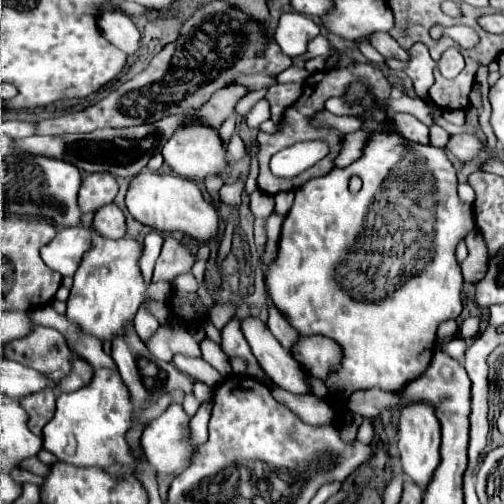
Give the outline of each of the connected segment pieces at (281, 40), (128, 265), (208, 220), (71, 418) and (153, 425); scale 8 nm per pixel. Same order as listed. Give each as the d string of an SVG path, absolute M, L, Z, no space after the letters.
M299 12L281 14L281 20L275 30L275 40L283 54L289 58L303 56L311 38L319 34L319 24L313 18L307 18Z
M93 234L93 248L83 256L83 262L79 270L73 276L73 288L67 298L67 320L73 322L81 332L91 334L99 338L101 342L111 342L119 334L123 334L133 322L139 302L145 296L153 296L153 300L163 300L165 296L171 296L171 284L169 282L151 282L145 284L141 270L139 270L139 256L141 256L143 244L131 238L121 240L109 240L103 236Z
M143 170L131 180L125 196L125 204L135 220L155 230L161 230L161 232L177 230L203 244L209 244L219 236L219 222L221 222L219 214L209 202L205 202L195 180Z
M97 370L87 386L71 394L59 394L55 416L51 418L51 422L47 422L47 426L43 426L43 448L51 454L57 454L59 460L75 466L101 466L117 476L135 474L135 458L129 454L125 432L131 426L131 418L137 418L137 414L139 410L129 402L129 394L121 376L113 370Z
M169 404L169 410L165 410L165 414L161 414L153 422L149 422L149 426L145 426L141 434L141 448L145 452L145 458L159 476L179 474L189 464L189 458L195 450L191 444L187 444L187 440L189 440L189 416L183 412L179 404Z

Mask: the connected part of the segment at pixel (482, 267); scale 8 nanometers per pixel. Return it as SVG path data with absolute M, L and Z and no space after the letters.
M471 230L465 238L465 242L469 248L469 256L461 262L463 278L465 278L465 282L476 284L488 270L487 248L485 248L485 242L477 230Z

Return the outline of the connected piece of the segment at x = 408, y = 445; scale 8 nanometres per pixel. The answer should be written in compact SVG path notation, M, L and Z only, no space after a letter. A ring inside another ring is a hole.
M411 402L401 408L399 416L399 454L403 472L421 488L425 488L439 464L439 442L441 442L441 424L437 422L433 406L427 406L427 402Z

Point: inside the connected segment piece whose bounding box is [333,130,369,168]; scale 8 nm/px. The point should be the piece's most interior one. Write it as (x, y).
(354, 142)

